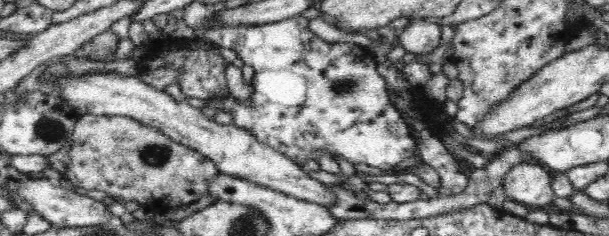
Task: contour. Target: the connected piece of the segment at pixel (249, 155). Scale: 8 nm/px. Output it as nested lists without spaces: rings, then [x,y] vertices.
[[[119,71],[91,72],[91,74],[81,74],[81,76],[71,74],[69,78],[67,76],[59,76],[59,78],[55,78],[54,81],[55,85],[54,82],[48,84],[54,87],[54,92],[52,94],[65,99],[66,103],[70,104],[79,116],[130,117],[135,121],[157,128],[160,132],[169,136],[169,139],[175,140],[178,144],[197,150],[199,153],[209,158],[209,160],[212,160],[219,169],[219,172],[223,174],[236,176],[241,178],[241,180],[251,181],[262,187],[267,187],[301,200],[321,204],[327,208],[331,203],[334,203],[334,194],[330,191],[330,188],[328,188],[326,184],[309,177],[309,172],[306,172],[303,166],[295,164],[284,154],[281,154],[281,152],[273,151],[271,147],[259,143],[249,131],[243,128],[237,128],[233,124],[222,126],[222,124],[217,123],[215,119],[211,120],[205,117],[200,108],[193,107],[187,100],[177,102],[166,93],[165,90],[160,91],[150,87],[145,82],[142,82],[141,75],[125,76],[125,74],[120,74]]]

